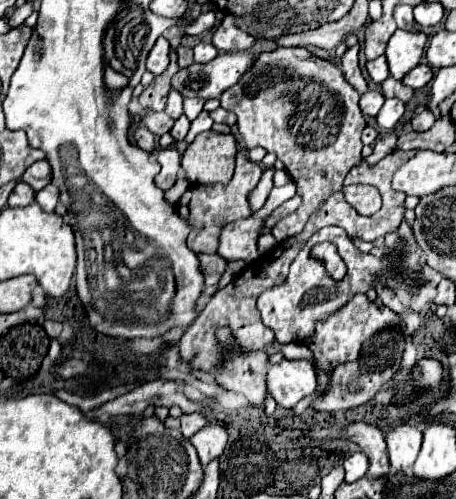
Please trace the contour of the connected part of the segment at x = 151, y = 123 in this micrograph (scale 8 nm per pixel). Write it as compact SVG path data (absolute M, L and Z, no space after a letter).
M149 112L145 118L143 118L145 126L155 134L155 136L163 136L165 132L171 130L173 126L173 120L165 114L165 112Z

